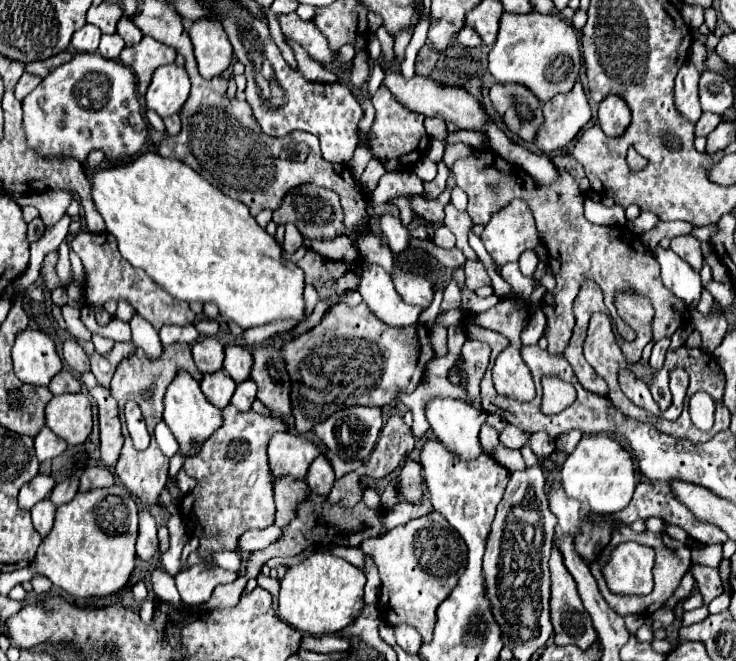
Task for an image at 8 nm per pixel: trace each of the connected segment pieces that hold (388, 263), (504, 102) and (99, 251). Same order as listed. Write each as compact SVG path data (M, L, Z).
M366 233L363 238L357 238L361 255L366 262L382 266L392 277L394 275L394 255L384 237L376 237Z
M494 84L490 88L490 100L512 132L526 142L536 140L536 134L544 124L542 104L524 88L524 84Z
M78 232L70 244L70 248L80 256L84 270L86 270L86 284L84 284L84 298L90 308L102 308L108 300L128 300L136 314L146 318L156 330L160 330L164 324L192 324L194 312L188 308L188 302L172 298L168 292L164 292L158 284L154 284L144 270L134 268L128 264L118 250L116 238L108 232L92 234L92 232Z

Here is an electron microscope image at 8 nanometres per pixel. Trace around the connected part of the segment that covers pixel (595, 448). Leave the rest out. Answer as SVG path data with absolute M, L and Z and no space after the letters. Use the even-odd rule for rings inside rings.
M582 436L576 450L568 456L562 470L562 486L568 498L580 500L594 514L614 514L628 506L632 492L636 488L634 482L634 462L632 456L610 436Z

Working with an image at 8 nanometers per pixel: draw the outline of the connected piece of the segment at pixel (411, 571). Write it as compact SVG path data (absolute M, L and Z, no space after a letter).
M430 512L428 516L414 518L378 538L368 538L362 542L362 552L372 554L380 570L380 598L378 608L386 622L392 626L406 622L414 626L422 640L432 640L436 626L436 608L446 600L452 588L464 574L468 548L460 534L440 516L440 512Z

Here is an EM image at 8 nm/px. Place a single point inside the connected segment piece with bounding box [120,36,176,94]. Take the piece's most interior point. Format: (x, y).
(149, 54)

